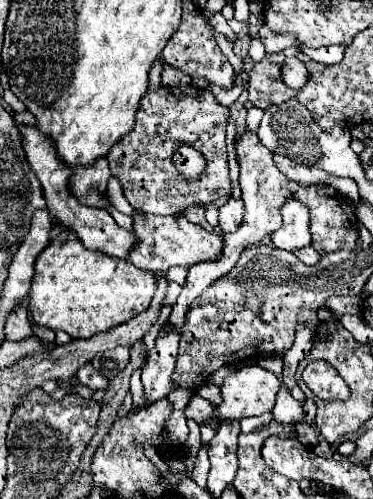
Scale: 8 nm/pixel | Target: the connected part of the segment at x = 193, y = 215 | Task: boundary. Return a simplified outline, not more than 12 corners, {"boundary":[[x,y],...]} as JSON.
{"boundary":[[191,205],[183,217],[191,223],[199,223],[203,229],[213,231],[205,219],[201,205]]}

